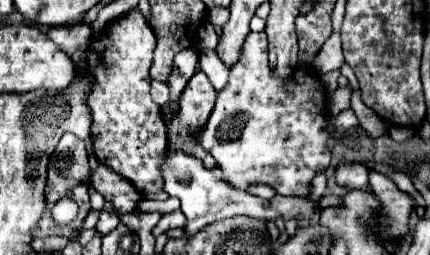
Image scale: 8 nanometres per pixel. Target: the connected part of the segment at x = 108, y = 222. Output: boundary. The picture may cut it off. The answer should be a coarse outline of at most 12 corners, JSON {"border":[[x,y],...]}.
{"border":[[102,211],[96,233],[104,237],[118,223],[116,215]]}

